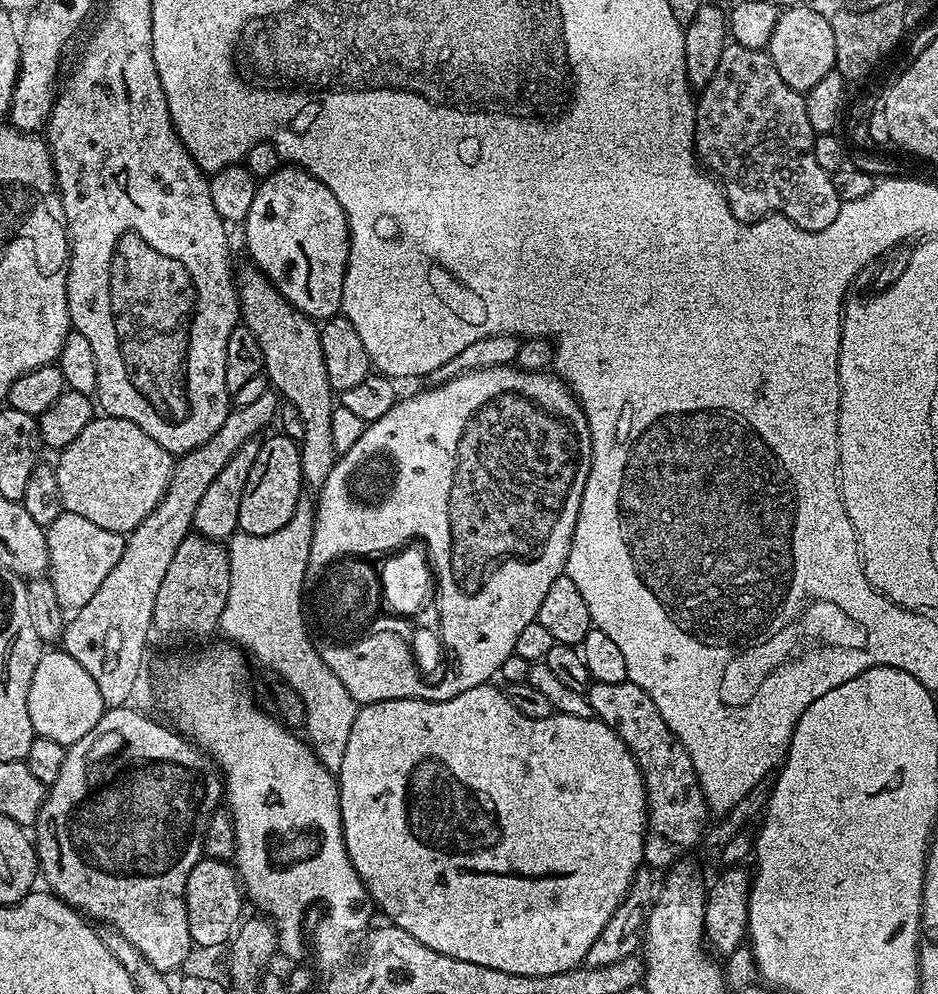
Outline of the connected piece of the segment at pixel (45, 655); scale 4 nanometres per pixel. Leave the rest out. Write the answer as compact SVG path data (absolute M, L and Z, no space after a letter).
M52 648L41 653L35 666L27 695L27 710L36 736L48 738L67 748L84 738L98 724L106 705L94 678L64 649Z

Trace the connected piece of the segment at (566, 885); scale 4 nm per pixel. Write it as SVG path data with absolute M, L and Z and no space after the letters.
M489 682L489 683L486 683L486 684L479 684L479 685L478 685L478 686L474 686L474 690L466 690L466 691L465 691L465 692L463 692L463 693L462 693L462 694L458 694L458 695L457 695L457 696L455 696L455 697L454 697L454 698L450 698L450 699L449 699L449 700L383 700L383 701L382 701L382 702L374 702L374 703L373 703L373 704L365 704L365 705L363 705L363 707L361 707L361 708L360 708L360 709L359 709L359 711L357 711L357 713L356 713L356 717L355 717L355 718L354 718L354 726L350 726L350 738L349 738L349 740L348 740L348 741L346 741L346 754L342 754L342 766L341 766L341 767L340 767L340 768L339 768L339 769L338 769L338 787L339 787L339 789L340 789L340 821L341 821L341 822L342 822L342 826L343 826L343 827L344 827L344 845L345 845L345 846L346 846L346 850L347 850L347 851L348 851L348 857L349 857L349 858L350 858L350 862L351 862L351 863L352 863L352 864L353 864L353 866L354 866L354 867L355 867L355 868L356 868L356 873L357 873L357 874L358 874L358 875L360 875L360 877L361 877L361 878L362 878L362 882L363 882L363 883L364 883L364 885L366 885L366 887L368 887L368 894L369 894L369 897L370 897L370 900L371 900L371 903L372 903L372 904L373 904L373 905L375 905L375 907L376 907L376 908L377 908L377 909L379 909L379 911L380 911L380 908L381 908L381 910L382 910L382 911L384 911L384 912L385 912L385 914L386 914L386 915L388 915L388 917L387 917L387 919L388 919L388 920L389 920L389 921L391 921L391 923L393 923L393 924L395 924L395 925L396 925L396 927L398 927L398 928L401 928L401 929L402 929L402 930L406 930L406 934L410 934L410 935L411 935L411 936L413 936L413 937L414 937L414 938L418 938L418 942L422 942L422 946L430 946L430 950L438 950L438 954L450 954L450 958L462 958L462 962L474 962L474 963L475 963L475 964L476 964L476 965L477 965L477 966L490 966L490 970L506 970L506 974L522 974L522 975L523 975L523 976L545 976L545 975L546 975L546 974L562 974L562 973L563 973L563 972L565 972L565 971L566 971L566 970L570 970L570 969L571 969L571 968L578 968L578 967L581 967L581 965L583 965L583 964L584 964L584 959L585 959L585 958L586 958L586 950L590 950L590 946L594 946L594 938L598 938L598 934L602 934L602 926L606 926L606 922L610 922L610 914L614 914L614 910L618 910L618 906L619 906L619 905L620 905L620 904L621 904L621 902L623 902L623 900L624 900L624 895L626 895L626 893L628 893L628 887L630 887L630 886L631 886L631 885L632 885L632 880L633 880L633 878L634 878L634 877L636 877L636 872L637 872L637 871L638 871L638 869L640 869L640 868L641 868L641 867L642 867L642 865L643 865L643 864L644 864L644 833L645 833L645 831L646 831L646 829L647 829L647 826L648 826L648 795L646 795L646 794L645 794L645 792L644 792L644 779L643 779L643 778L642 778L642 774L641 774L641 773L640 773L640 767L639 767L639 766L637 766L637 764L636 764L636 759L634 759L634 757L632 757L632 752L631 752L631 751L630 751L630 750L629 750L629 748L627 748L627 747L626 747L626 746L625 746L625 744L624 744L624 743L623 743L623 742L622 742L622 738L621 738L621 737L620 737L620 736L619 736L619 734L618 734L618 733L617 733L617 732L616 732L616 731L615 731L615 730L614 730L614 729L612 729L612 728L611 728L611 726L610 726L610 725L609 725L609 724L604 724L604 723L602 723L602 721L600 721L600 720L597 720L597 719L595 719L595 718L574 718L574 717L573 717L573 716L562 716L562 715L559 715L559 714L553 714L553 715L550 715L550 716L547 716L547 717L546 717L546 718L538 718L538 719L537 719L537 720L535 720L535 719L534 719L534 718L526 718L526 714L518 714L518 710L514 710L514 706L510 706L510 698L506 698L506 694L505 694L505 693L504 693L504 692L503 692L503 691L502 691L502 690L501 690L501 689L500 689L500 688L499 688L499 687L497 687L497 688L495 688L495 686L494 686L494 685L495 685L495 683L492 683L492 682Z

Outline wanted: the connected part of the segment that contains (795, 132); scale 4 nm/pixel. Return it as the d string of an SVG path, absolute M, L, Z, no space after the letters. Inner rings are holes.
M728 42L725 49L722 50L722 58L719 59L718 68L715 70L713 78L699 93L696 100L696 154L701 165L709 173L718 177L718 183L724 190L724 197L728 200L728 205L734 214L734 218L738 218L748 225L753 224L753 222L760 220L764 216L775 214L790 218L790 222L794 222L794 226L798 226L804 232L821 232L830 227L834 222L834 218L838 218L842 202L838 198L838 193L834 190L834 182L830 173L822 170L822 166L818 166L818 158L814 158L814 142L816 138L817 133L813 132L810 126L810 118L806 118L804 96L794 91L790 86L786 86L786 82L782 82L782 74L778 74L778 70L774 66L772 59L769 58L767 51L759 48L747 48L735 42Z

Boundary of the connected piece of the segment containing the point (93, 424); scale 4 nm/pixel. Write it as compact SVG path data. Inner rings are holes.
M97 415L54 460L58 494L65 512L73 512L102 530L127 534L153 512L172 477L173 457L132 422Z

